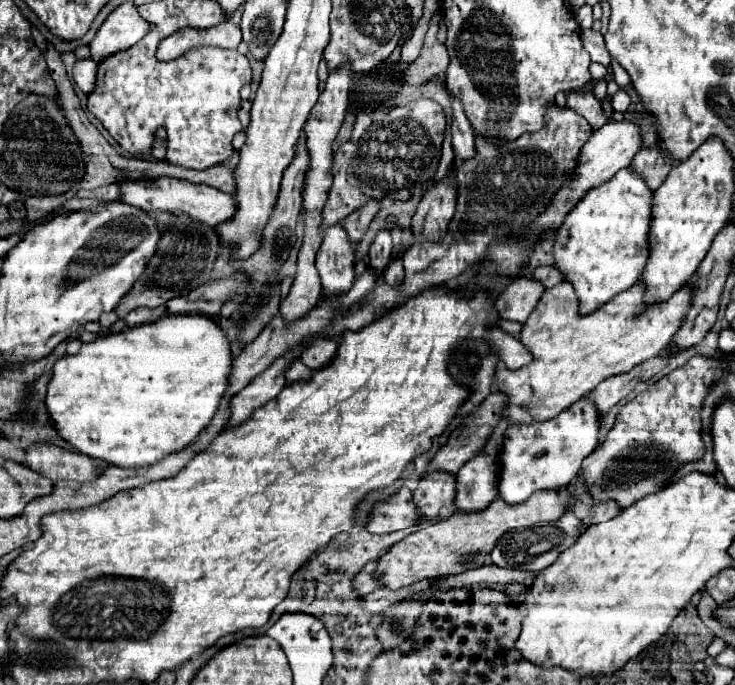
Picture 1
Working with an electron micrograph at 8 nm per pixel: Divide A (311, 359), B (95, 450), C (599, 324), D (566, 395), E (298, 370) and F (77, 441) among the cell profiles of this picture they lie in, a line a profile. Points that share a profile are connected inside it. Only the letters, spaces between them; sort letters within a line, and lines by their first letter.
A
B F
C D
E

